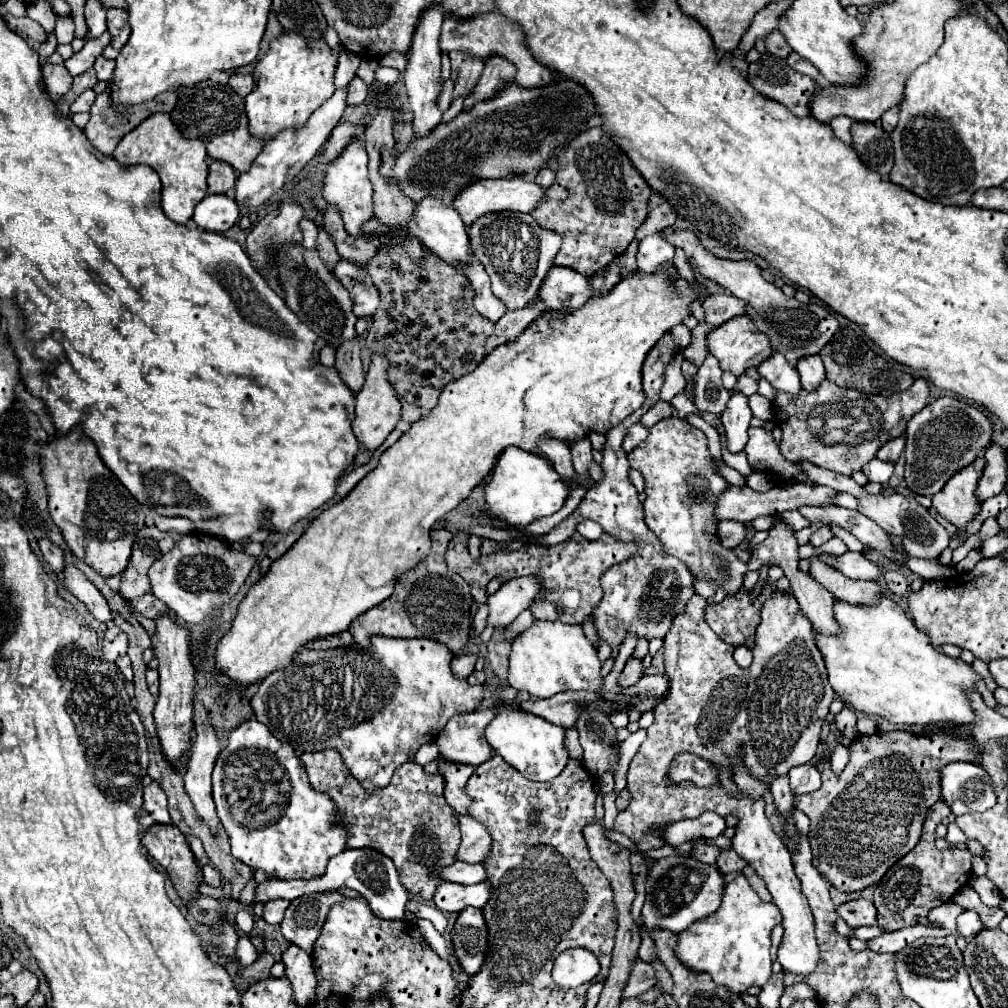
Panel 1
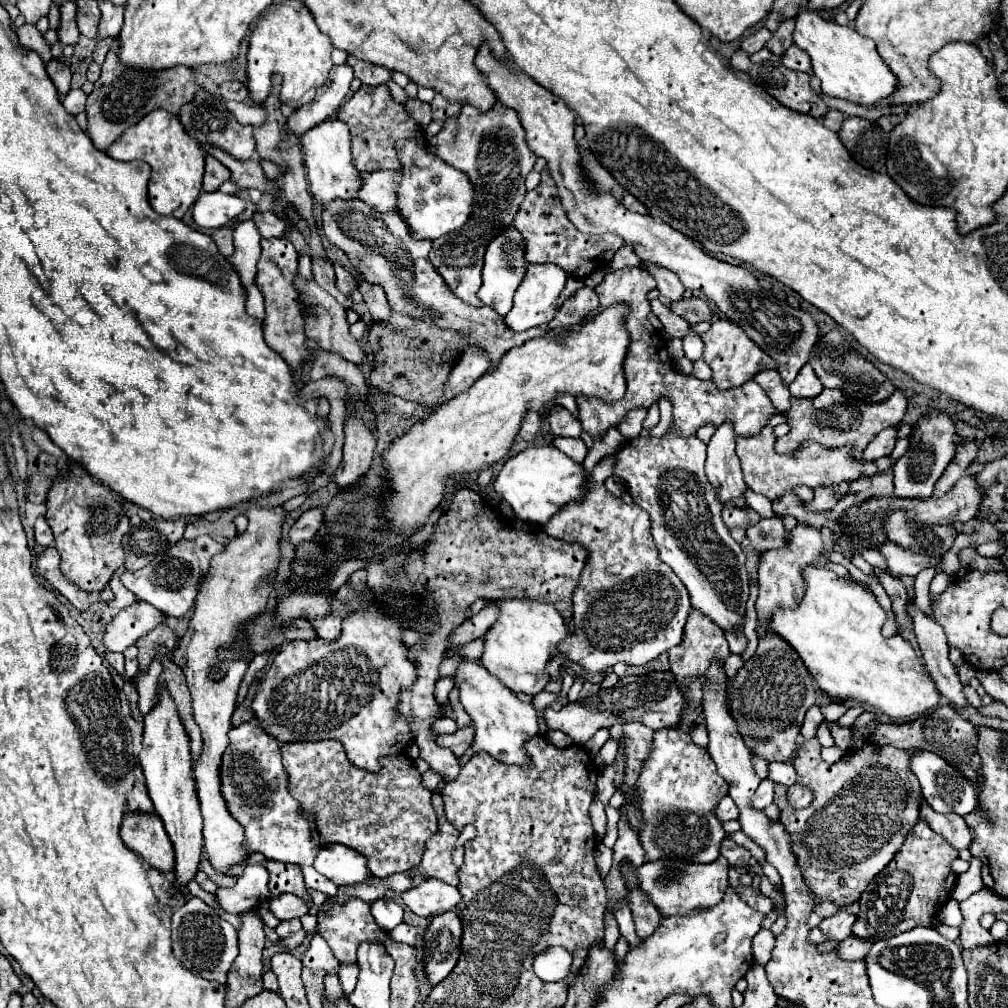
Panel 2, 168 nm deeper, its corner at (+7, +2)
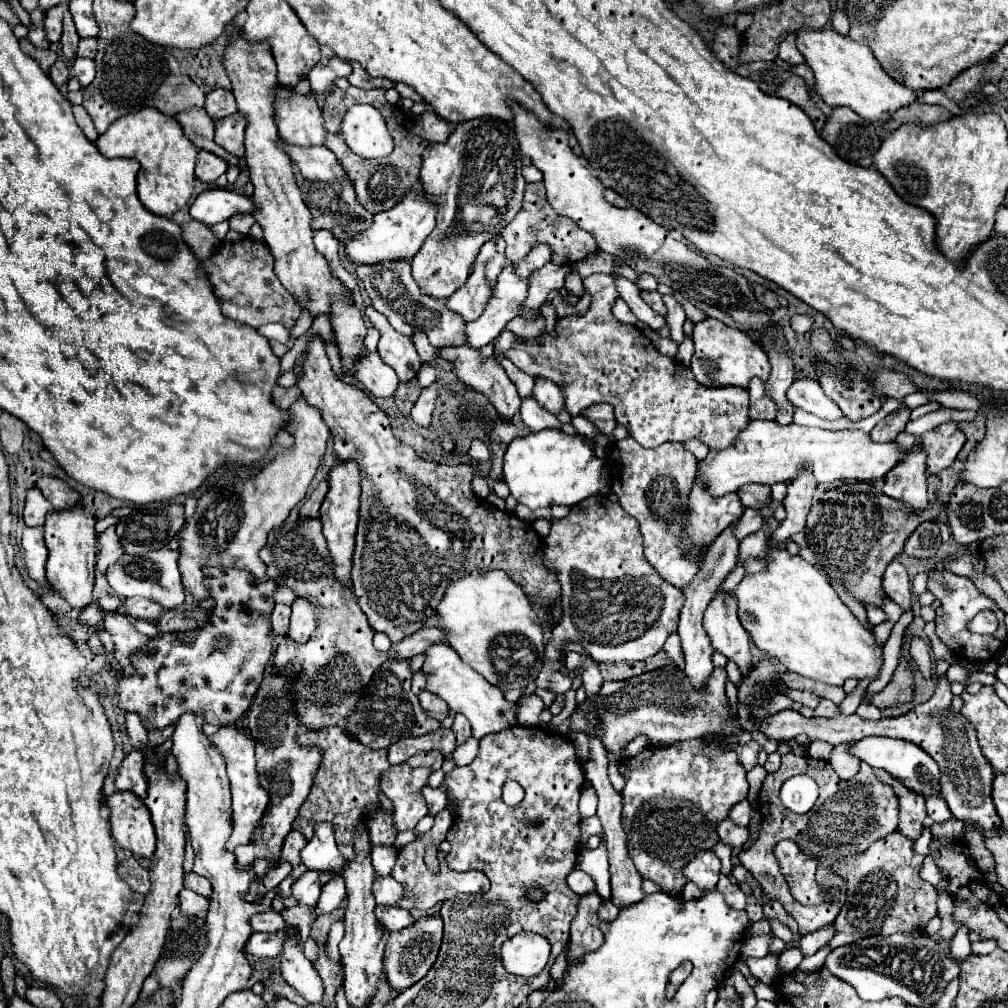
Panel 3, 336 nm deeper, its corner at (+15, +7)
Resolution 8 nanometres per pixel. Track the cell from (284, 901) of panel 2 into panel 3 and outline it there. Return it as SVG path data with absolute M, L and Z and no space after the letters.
M309 872L303 874L295 884L293 884L293 896L297 898L299 904L315 906L321 894L321 882L319 882L319 872Z

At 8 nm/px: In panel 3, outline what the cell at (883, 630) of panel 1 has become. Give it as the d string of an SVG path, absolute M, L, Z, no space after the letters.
M773 548L763 558L747 558L743 568L745 576L733 590L733 596L737 598L739 620L759 650L771 658L777 658L789 672L797 672L831 686L843 686L847 678L877 678L883 664L881 646L875 644L873 632L859 624L851 610L841 602L825 574L821 574L801 556L791 556L785 548Z

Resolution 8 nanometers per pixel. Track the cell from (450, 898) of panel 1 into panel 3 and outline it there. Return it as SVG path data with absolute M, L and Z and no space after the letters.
M393 876L375 878L375 882L373 882L373 896L375 896L377 904L393 906L403 896L403 888Z

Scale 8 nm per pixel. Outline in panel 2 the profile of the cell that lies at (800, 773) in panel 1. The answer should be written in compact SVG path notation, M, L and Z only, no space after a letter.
M797 783L793 787L789 787L787 795L789 795L789 801L793 803L793 807L807 807L811 801L811 791L803 785L797 785Z

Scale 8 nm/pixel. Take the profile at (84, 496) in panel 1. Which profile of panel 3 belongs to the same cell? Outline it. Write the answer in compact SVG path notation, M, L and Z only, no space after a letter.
M81 506L75 510L55 512L47 518L43 526L43 538L49 552L45 574L49 586L71 606L85 608L91 604L91 592L95 582L95 554L97 554L97 532L95 532L95 516L85 512Z

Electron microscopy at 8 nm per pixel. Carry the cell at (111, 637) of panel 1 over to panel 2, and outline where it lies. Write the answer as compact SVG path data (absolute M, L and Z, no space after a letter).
M137 601L131 607L119 611L107 625L103 645L107 651L125 651L139 637L149 633L157 623L163 621L163 613L145 601Z

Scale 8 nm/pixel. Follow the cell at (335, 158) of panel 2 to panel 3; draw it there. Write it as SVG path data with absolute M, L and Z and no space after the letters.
M277 86L275 92L275 124L279 136L295 146L319 146L327 132L317 100L309 94L295 94L293 86Z

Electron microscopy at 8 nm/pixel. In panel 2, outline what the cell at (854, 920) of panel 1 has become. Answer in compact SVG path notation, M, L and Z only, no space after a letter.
M841 907L833 917L827 917L821 921L819 929L829 937L829 939L837 939L843 941L851 935L853 923L857 921L857 917L853 913L849 913L845 907Z

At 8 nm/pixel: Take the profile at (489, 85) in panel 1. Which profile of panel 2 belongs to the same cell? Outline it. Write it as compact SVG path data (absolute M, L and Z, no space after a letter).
M499 99L489 111L477 111L473 105L465 103L461 113L453 119L447 119L443 131L433 137L431 153L441 157L447 165L469 175L477 193L477 209L465 227L433 241L429 261L461 301L473 307L483 307L477 291L481 287L485 247L503 227L513 223L519 203L527 191L525 177L533 169L537 155L533 155L525 143L525 131L517 119L517 113L511 107L505 107Z

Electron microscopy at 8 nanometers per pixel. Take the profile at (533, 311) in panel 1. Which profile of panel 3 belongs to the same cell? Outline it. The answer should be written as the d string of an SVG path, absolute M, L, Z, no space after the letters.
M431 384L429 388L425 388L421 392L421 396L417 398L417 402L411 408L411 418L419 428L429 428L431 424L431 412L435 406L435 396L437 396L437 388L435 384Z

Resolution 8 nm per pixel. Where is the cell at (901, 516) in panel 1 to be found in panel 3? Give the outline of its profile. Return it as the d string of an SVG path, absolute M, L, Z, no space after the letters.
M923 522L919 532L913 532L905 542L905 552L915 558L933 558L941 546L939 528L935 522Z

